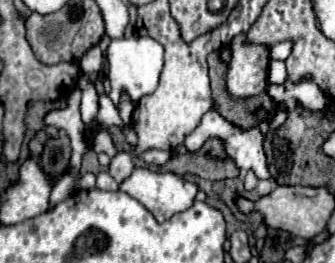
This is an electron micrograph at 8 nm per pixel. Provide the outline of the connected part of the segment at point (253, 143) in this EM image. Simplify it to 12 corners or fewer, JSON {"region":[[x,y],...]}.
{"region":[[206,112],[192,138],[218,138],[242,172],[270,178],[260,128]]}

